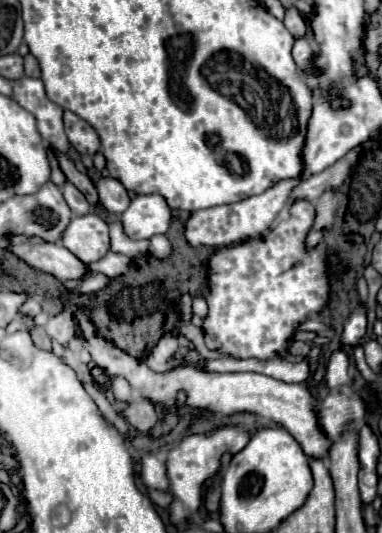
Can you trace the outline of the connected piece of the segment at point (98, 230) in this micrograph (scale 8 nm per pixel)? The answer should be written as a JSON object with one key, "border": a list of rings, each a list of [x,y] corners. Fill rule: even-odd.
{"border":[[[97,214],[73,218],[63,232],[63,246],[83,262],[101,260],[111,250],[107,222]]]}

